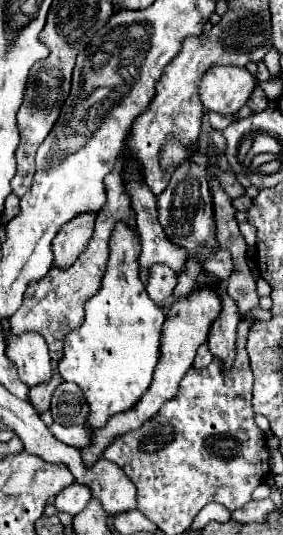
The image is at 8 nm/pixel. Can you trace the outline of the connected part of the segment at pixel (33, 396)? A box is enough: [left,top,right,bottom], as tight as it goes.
[29,372,61,414]

